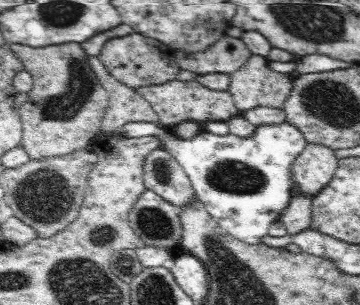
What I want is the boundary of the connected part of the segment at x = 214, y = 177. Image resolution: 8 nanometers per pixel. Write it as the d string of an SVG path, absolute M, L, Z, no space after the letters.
M288 121L280 126L260 126L250 138L232 133L219 136L202 130L196 137L183 140L155 122L129 122L120 134L126 138L158 138L162 148L173 154L174 160L189 176L207 214L223 231L248 244L262 244L269 228L280 220L281 212L289 206L295 187L291 169L307 145L300 131Z

